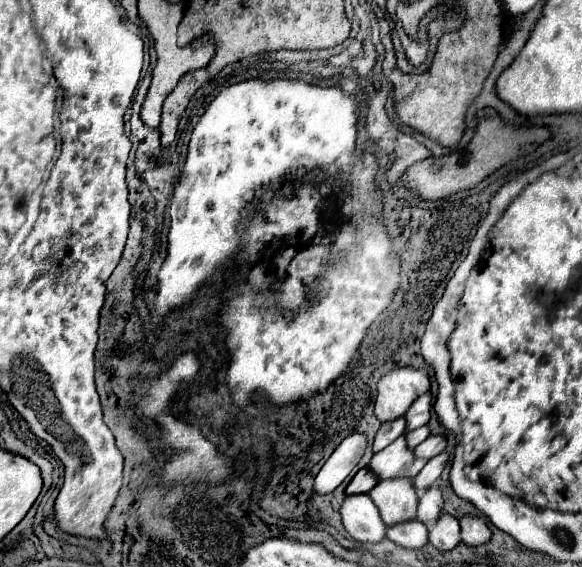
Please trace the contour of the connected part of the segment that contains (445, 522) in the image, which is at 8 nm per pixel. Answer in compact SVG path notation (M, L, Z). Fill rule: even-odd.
M442 513L434 521L434 525L428 529L428 541L436 549L440 549L440 551L454 549L460 543L460 525L458 525L458 519L448 515L448 513Z

